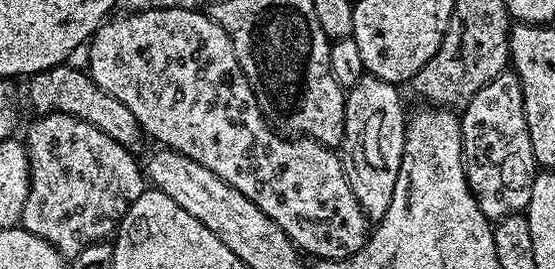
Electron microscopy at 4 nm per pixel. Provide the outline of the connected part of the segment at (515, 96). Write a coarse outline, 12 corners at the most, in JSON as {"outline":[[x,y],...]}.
{"outline":[[516,73],[463,107],[465,175],[483,216],[529,204],[535,163]]}

